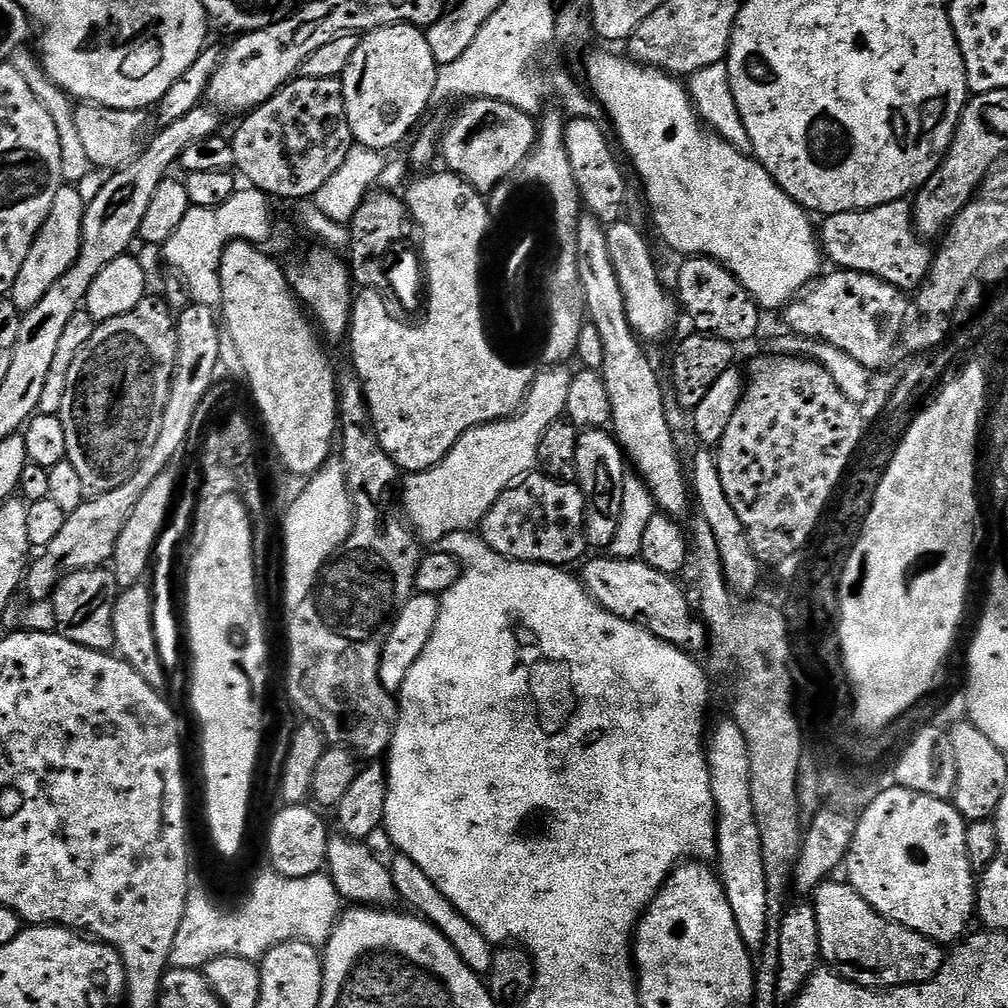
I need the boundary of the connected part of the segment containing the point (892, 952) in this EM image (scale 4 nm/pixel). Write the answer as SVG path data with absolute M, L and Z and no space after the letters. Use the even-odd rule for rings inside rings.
M836 878L825 880L816 887L810 903L818 918L818 942L823 963L836 975L857 984L859 988L891 990L905 988L908 984L925 984L927 980L936 977L944 964L946 952L941 945L878 914L878 910L874 910L870 902L866 902L866 898L862 898L862 894L858 894L858 890L854 890L847 882L839 884Z

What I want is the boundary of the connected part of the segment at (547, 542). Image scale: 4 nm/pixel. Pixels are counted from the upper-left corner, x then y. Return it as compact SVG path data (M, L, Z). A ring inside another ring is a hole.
M529 474L507 488L490 506L478 532L492 549L511 560L572 566L568 564L579 561L588 548L584 537L584 494L575 483Z

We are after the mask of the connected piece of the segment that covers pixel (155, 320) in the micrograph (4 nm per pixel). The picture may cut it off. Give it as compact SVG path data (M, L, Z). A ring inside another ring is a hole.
M148 294L134 310L97 323L94 338L82 346L74 366L70 366L59 415L62 426L66 426L66 459L78 470L89 493L109 492L114 486L122 486L150 454L150 446L158 442L158 430L162 430L162 414L166 414L166 398L170 398L175 372L176 316L167 300L155 300Z

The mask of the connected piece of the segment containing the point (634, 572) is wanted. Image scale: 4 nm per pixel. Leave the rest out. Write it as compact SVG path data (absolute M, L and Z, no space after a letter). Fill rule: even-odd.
M611 554L597 556L600 556L597 560L583 561L584 569L578 572L578 579L607 612L646 629L689 654L703 653L709 647L708 629L703 619L692 620L693 605L692 608L688 605L688 596L677 577L662 574L662 570L654 570L654 566L639 558L620 560Z

